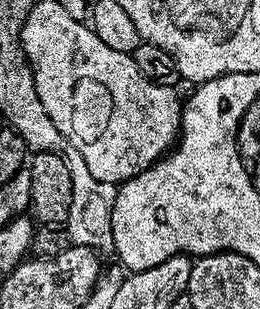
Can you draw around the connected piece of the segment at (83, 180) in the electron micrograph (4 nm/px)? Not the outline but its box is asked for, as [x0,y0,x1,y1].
[17,124,118,253]

